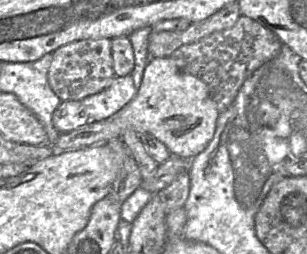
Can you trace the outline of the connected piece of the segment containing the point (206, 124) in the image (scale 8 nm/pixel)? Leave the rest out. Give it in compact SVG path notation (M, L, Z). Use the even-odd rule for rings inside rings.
M150 57L140 88L134 98L107 119L86 123L67 133L60 133L51 145L53 155L105 144L121 138L126 130L149 133L160 140L172 156L192 160L202 152L215 133L220 111L207 84L198 77L182 72L170 57Z

